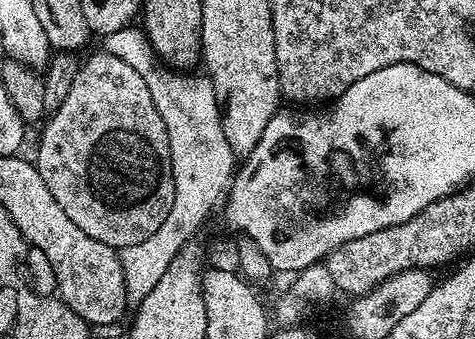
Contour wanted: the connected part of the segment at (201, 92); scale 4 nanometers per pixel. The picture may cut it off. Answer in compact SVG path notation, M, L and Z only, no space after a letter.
M138 25L125 27L105 36L101 40L100 47L101 50L112 53L112 57L120 57L120 61L132 65L132 69L136 69L136 73L140 73L140 77L144 77L144 85L148 85L148 93L152 93L152 101L156 105L166 126L168 137L171 139L170 164L174 178L174 206L178 209L186 207L183 209L182 215L171 214L170 218L164 221L164 225L160 225L160 229L156 229L156 233L152 233L152 237L148 237L136 245L121 248L120 258L124 269L126 306L130 309L137 309L144 301L144 297L148 297L148 293L152 293L152 289L156 289L156 284L160 281L160 277L164 277L168 265L172 265L172 261L183 254L182 246L189 241L190 234L194 231L194 219L198 223L204 222L209 217L210 210L221 199L223 202L236 171L236 160L229 148L228 141L219 137L222 133L223 112L220 110L220 104L214 92L214 83L209 77L202 73L190 75L194 73L179 73L177 70L171 69L158 58L148 41L145 30Z

